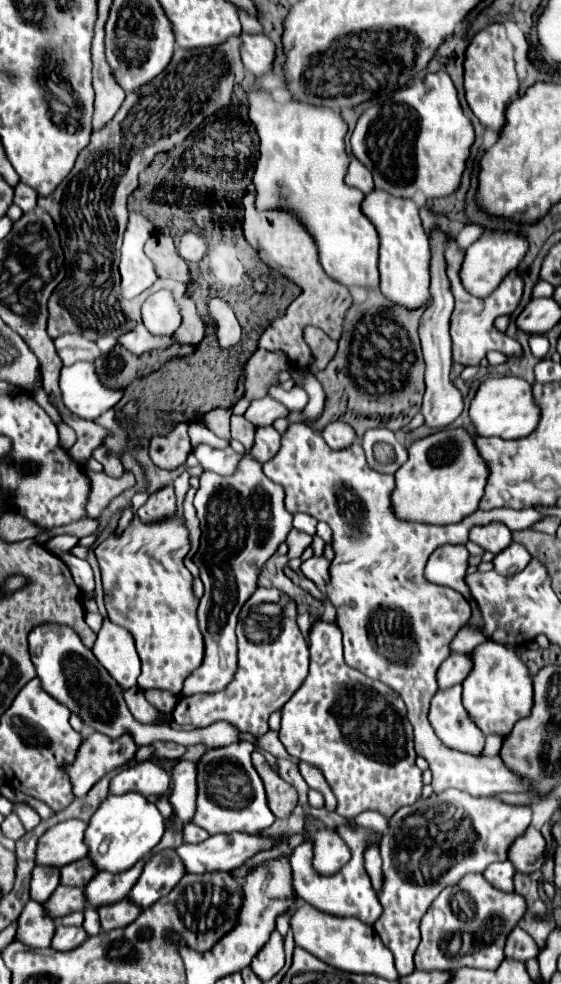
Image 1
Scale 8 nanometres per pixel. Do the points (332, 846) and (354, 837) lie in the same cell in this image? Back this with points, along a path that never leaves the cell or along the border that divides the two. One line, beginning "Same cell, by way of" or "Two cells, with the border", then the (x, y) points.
Two cells, with the border (305, 841), (310, 841), (312, 844), (312, 867), (315, 869), (315, 872), (325, 876), (336, 874), (351, 857), (349, 847), (336, 830)

